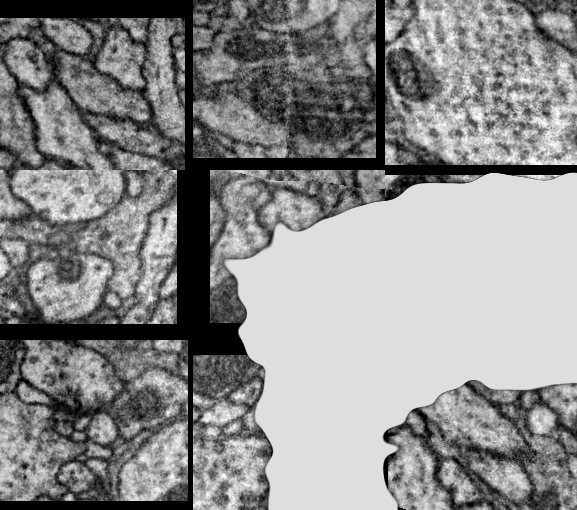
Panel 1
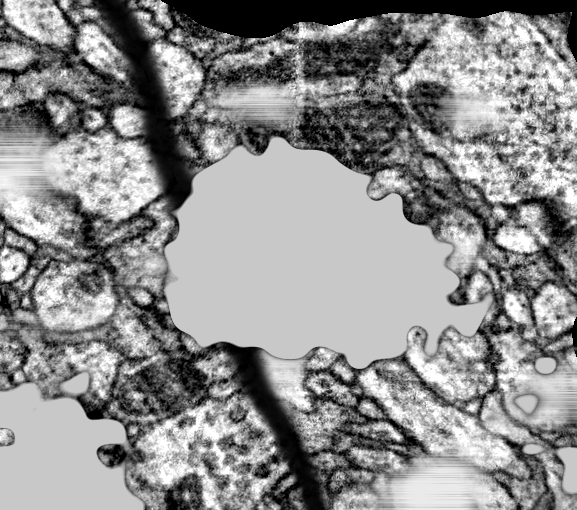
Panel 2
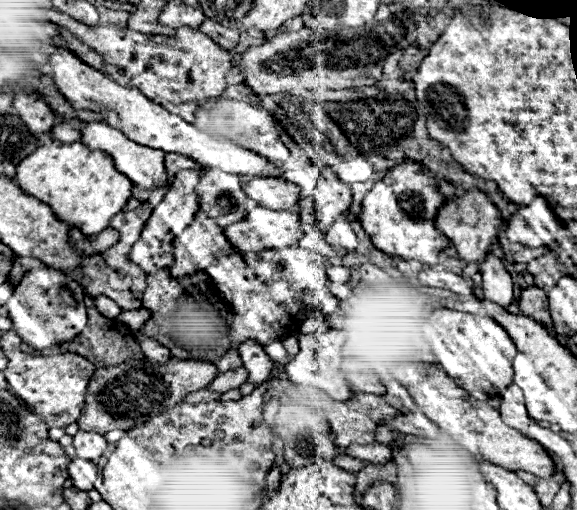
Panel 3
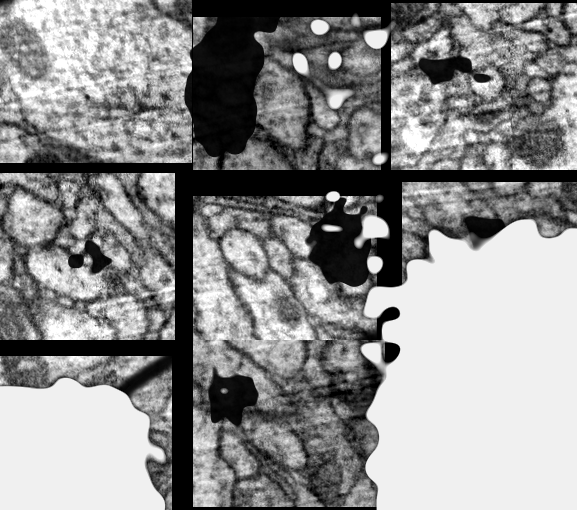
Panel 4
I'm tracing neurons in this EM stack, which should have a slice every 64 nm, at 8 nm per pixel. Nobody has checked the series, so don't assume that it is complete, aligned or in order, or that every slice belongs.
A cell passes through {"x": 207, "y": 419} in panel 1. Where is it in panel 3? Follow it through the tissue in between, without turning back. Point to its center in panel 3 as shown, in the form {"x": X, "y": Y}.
{"x": 229, "y": 381}

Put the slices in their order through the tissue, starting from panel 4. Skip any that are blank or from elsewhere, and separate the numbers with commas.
4, 1, 2, 3

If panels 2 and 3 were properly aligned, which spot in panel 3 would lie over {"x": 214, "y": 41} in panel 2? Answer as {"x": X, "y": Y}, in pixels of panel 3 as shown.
{"x": 240, "y": 30}

